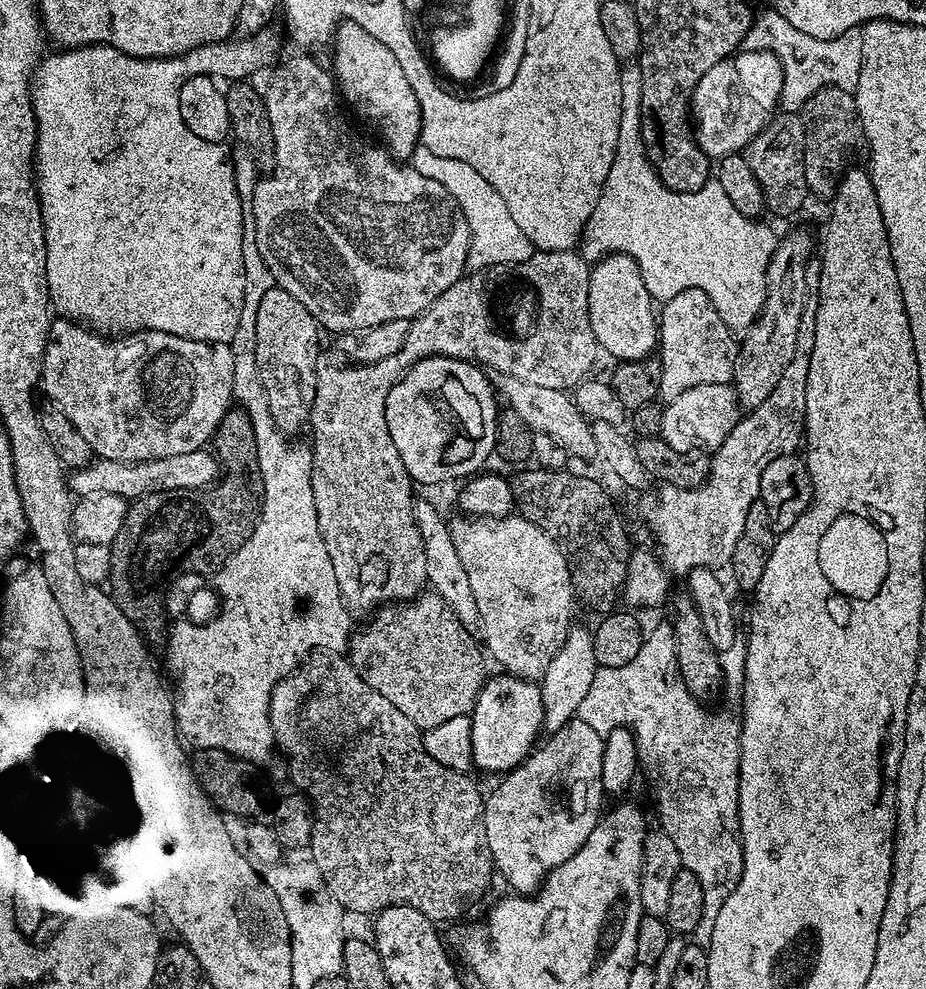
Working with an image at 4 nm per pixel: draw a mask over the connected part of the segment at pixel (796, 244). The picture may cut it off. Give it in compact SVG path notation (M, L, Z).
M792 232L776 245L772 261L768 264L766 298L760 317L743 333L734 362L730 383L736 389L741 409L751 410L762 406L762 402L766 402L766 394L770 394L778 378L782 378L782 370L786 370L790 358L794 358L798 322L802 322L804 297L807 295L806 270L813 256L812 236L808 232Z

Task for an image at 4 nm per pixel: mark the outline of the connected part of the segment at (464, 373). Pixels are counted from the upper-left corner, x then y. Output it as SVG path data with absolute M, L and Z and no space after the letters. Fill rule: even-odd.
M430 356L408 369L400 383L390 390L390 398L386 398L386 426L390 426L390 438L394 438L394 446L398 446L402 466L406 466L417 485L463 481L477 475L487 465L484 463L493 458L497 451L498 392L487 375L483 367L467 360Z

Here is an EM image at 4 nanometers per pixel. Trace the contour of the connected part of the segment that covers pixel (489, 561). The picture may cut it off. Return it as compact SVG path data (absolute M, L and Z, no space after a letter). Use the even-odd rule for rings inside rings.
M464 514L459 518L461 520L453 519L449 523L448 533L450 538L454 538L454 548L458 550L458 556L462 558L462 564L470 574L470 586L474 589L474 602L478 602L487 655L491 659L493 656L509 676L520 676L533 682L543 681L550 662L560 649L560 643L574 627L574 589L568 559L562 554L552 533L522 515L473 518Z

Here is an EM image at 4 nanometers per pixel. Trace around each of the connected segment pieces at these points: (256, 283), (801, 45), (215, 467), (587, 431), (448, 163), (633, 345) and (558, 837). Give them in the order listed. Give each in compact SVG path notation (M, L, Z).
M250 216L245 217L243 238L242 238L242 266L244 267L244 301L242 302L242 314L238 320L238 330L234 330L234 338L230 341L232 353L234 354L234 390L232 395L235 403L250 418L252 429L254 430L254 442L258 446L258 466L262 474L264 483L264 494L260 506L260 515L256 521L256 529L250 534L250 538L244 543L237 552L231 553L215 569L216 577L210 580L211 587L216 589L220 596L220 613L210 621L209 624L195 624L186 618L180 618L176 625L171 625L167 633L168 640L168 668L177 676L176 688L174 684L174 703L176 705L176 723L180 730L180 735L185 741L196 743L197 749L217 748L226 750L232 756L237 756L243 760L250 760L257 766L264 766L264 763L272 756L272 749L277 747L277 738L270 738L272 720L266 720L266 700L272 699L271 690L264 692L264 686L277 686L286 676L292 675L300 667L302 661L313 650L344 650L347 649L349 639L354 631L352 625L353 617L350 615L344 600L340 597L338 581L334 578L334 566L330 566L330 554L326 554L326 542L322 542L322 534L318 530L318 510L314 506L314 490L312 489L312 450L307 443L295 444L295 439L289 438L283 430L274 422L270 414L270 402L266 400L266 390L262 388L262 378L258 374L258 338L256 337L256 323L258 322L258 302L262 302L263 296L274 287L274 281L270 274L270 266L262 258L262 250L258 250L256 245L256 227Z
M784 26L788 32L782 38L782 52L784 56L790 52L798 52L798 56L818 56L806 62L788 64L782 71L784 81L780 87L779 107L785 113L796 114L804 107L804 103L820 88L841 88L855 93L858 86L858 74L862 70L862 38L859 31L853 30L842 34L838 38L830 38L823 43L805 39L805 34L794 30L794 26Z
M203 447L190 450L190 454L170 454L170 458L154 458L137 464L96 458L85 468L77 468L71 473L70 487L77 497L105 492L118 494L131 502L155 492L199 492L217 483L221 476L222 465L219 459L207 447Z
M501 375L498 380L498 392L503 399L504 396L508 399L507 407L517 413L526 425L532 428L533 433L550 434L550 438L554 438L558 446L567 450L569 457L581 456L582 459L588 460L596 456L592 424L576 409L576 401L567 391L534 386L533 383L524 382L520 378Z
M418 146L414 150L410 167L418 170L422 178L434 178L450 190L450 198L458 202L462 214L466 214L466 222L470 226L470 250L468 251L468 268L472 270L493 270L501 266L526 262L534 251L532 243L518 230L518 222L510 215L506 202L502 202L502 194L474 166L466 166L466 162L458 162L458 158L442 158L429 148Z
M609 254L591 265L589 274L589 312L590 324L594 330L594 338L599 347L609 352L620 362L646 360L653 355L658 344L658 316L654 311L652 295L646 290L646 282L642 282L642 274L634 262L634 258L623 254Z
M580 719L563 724L547 737L548 741L529 754L517 768L503 777L504 780L484 802L484 829L490 846L495 871L504 875L511 891L531 894L543 884L548 873L553 872L566 858L574 858L590 838L594 826L605 811L606 797L602 790L602 750L604 736L599 728Z

